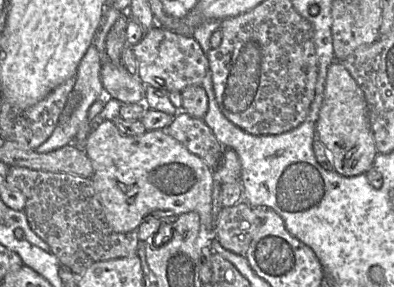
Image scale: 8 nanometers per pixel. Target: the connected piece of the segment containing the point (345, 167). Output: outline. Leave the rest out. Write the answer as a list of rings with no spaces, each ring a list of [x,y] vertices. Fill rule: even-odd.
[[[333,61],[327,71],[324,98],[316,124],[316,134],[331,155],[337,173],[352,177],[373,167],[377,150],[364,93],[341,62]]]

